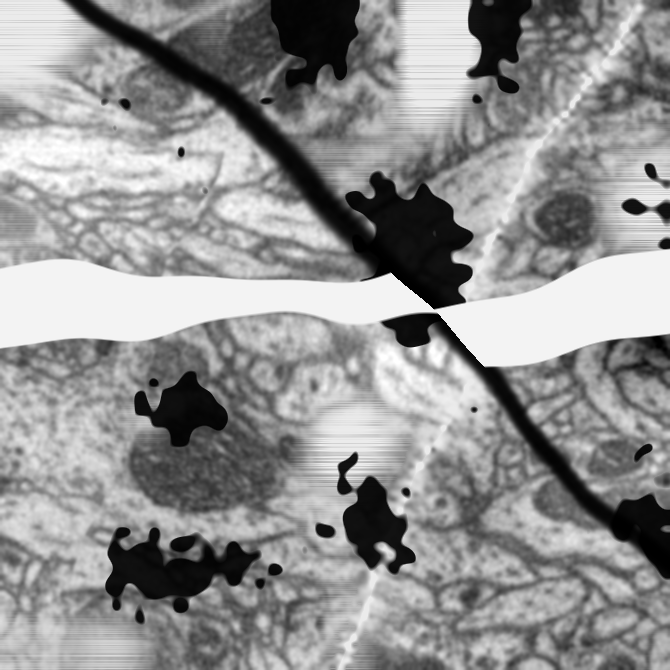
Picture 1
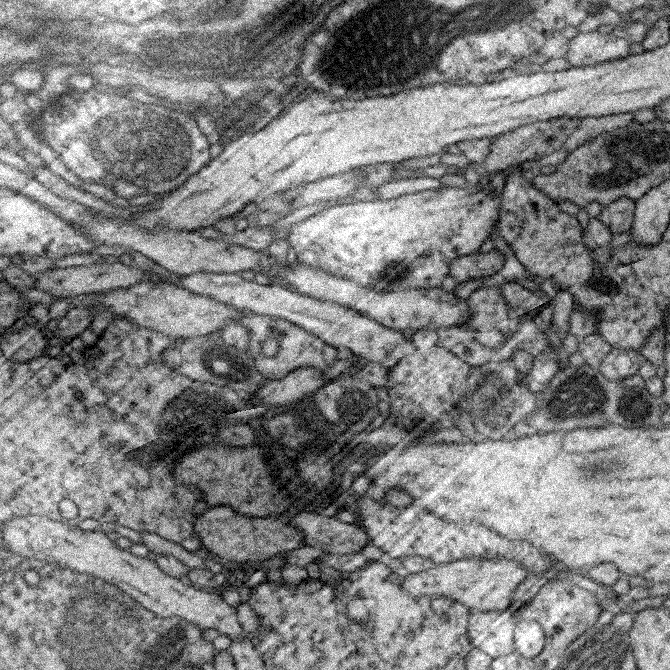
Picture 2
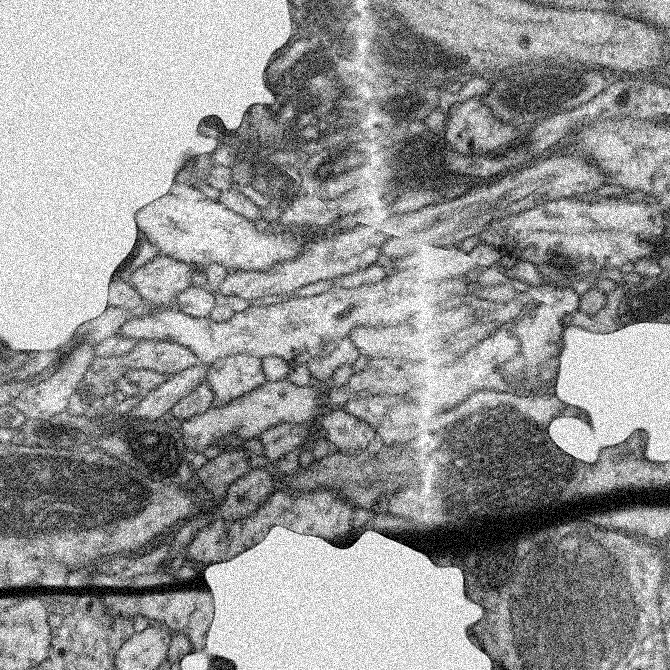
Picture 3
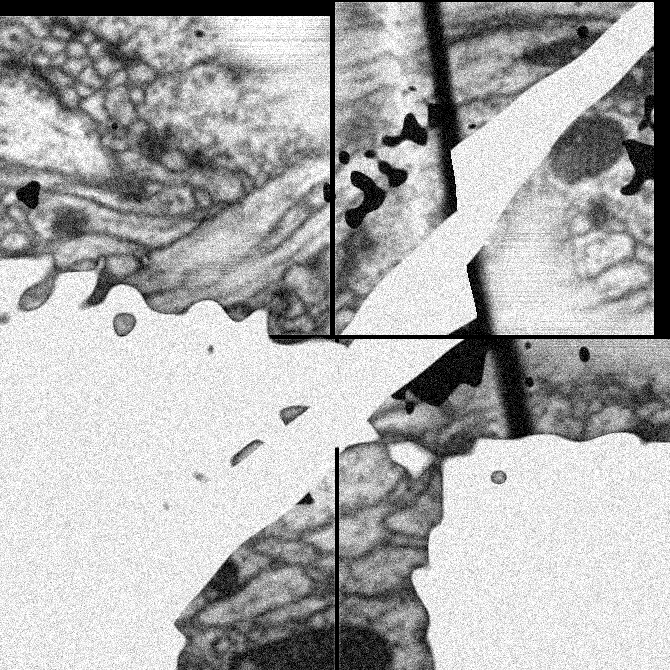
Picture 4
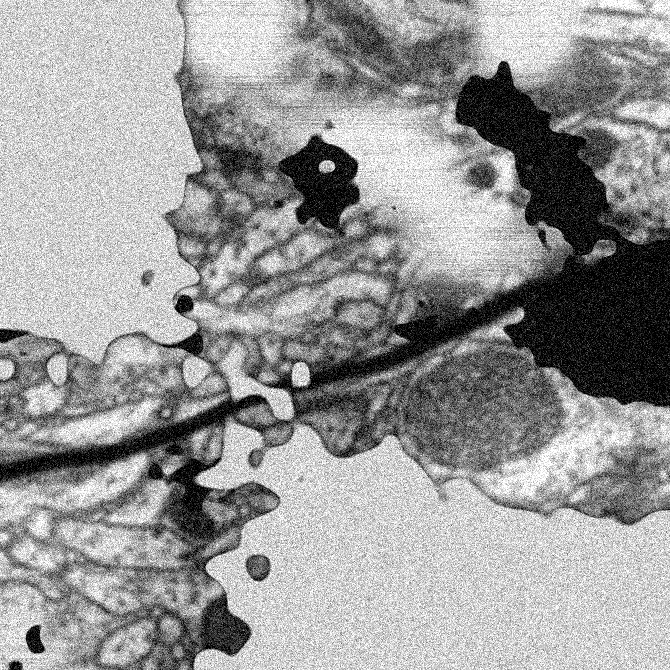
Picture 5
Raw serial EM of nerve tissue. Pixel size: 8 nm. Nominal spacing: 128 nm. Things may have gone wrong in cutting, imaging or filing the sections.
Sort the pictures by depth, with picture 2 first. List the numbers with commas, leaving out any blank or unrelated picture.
2, 1, 3, 5, 4

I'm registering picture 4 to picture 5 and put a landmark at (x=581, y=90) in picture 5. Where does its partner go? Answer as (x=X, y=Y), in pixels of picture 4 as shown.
(x=544, y=57)

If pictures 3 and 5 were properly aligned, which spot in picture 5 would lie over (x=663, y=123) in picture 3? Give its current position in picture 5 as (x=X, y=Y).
(x=668, y=143)

